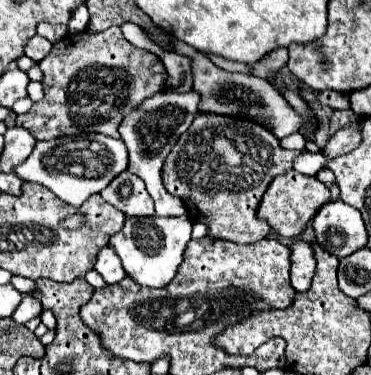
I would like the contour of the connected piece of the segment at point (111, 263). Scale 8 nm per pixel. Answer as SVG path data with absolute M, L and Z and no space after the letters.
M106 246L106 248L100 250L98 262L96 262L96 272L98 272L108 284L116 284L116 282L120 282L120 280L126 276L120 258L116 256L116 252L114 252L110 246Z

